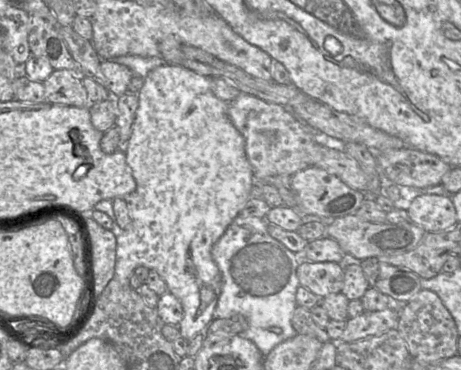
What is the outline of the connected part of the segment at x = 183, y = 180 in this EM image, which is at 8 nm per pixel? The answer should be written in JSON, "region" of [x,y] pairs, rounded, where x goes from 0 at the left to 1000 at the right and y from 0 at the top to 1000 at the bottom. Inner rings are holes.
{"region":[[[388,176],[338,181],[315,208],[299,249],[286,362],[265,400],[295,489],[295,511],[271,532],[282,605],[262,619],[247,595],[241,619],[254,641],[247,751],[265,770],[280,770],[280,751],[297,719],[336,730],[360,762],[364,789],[393,816],[399,851],[386,889],[403,919],[443,897],[464,862],[482,746],[458,676],[542,538],[553,489],[529,373],[495,316],[495,281],[464,257],[453,208]]]}

